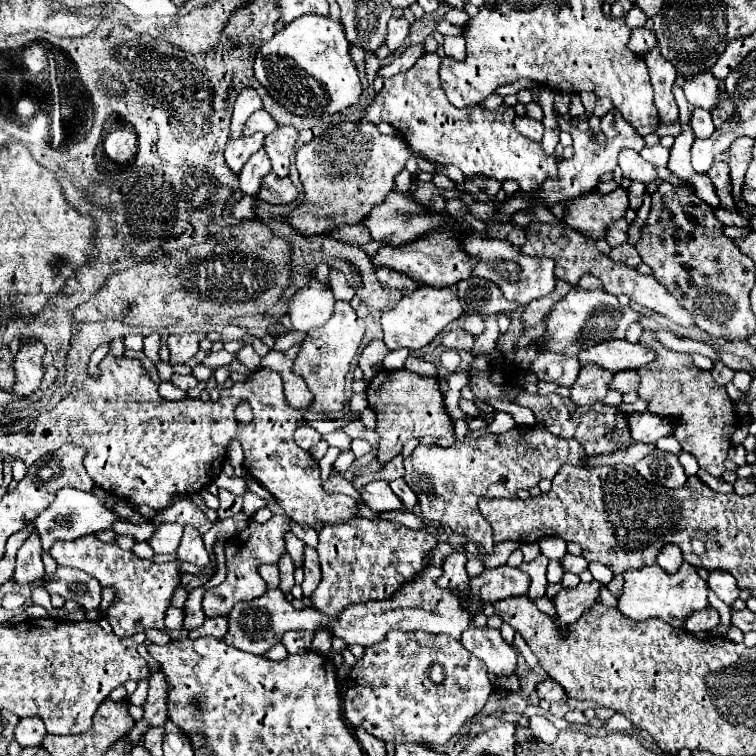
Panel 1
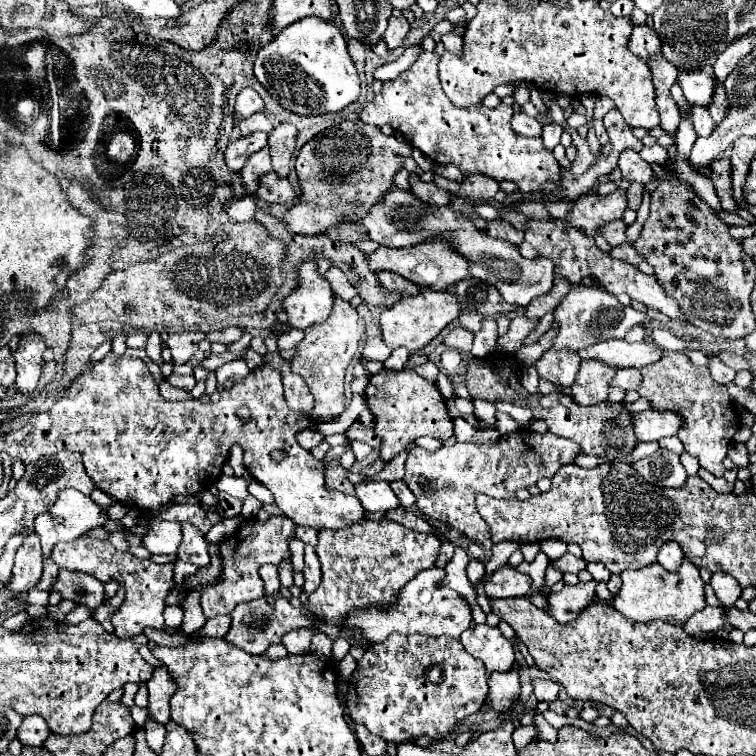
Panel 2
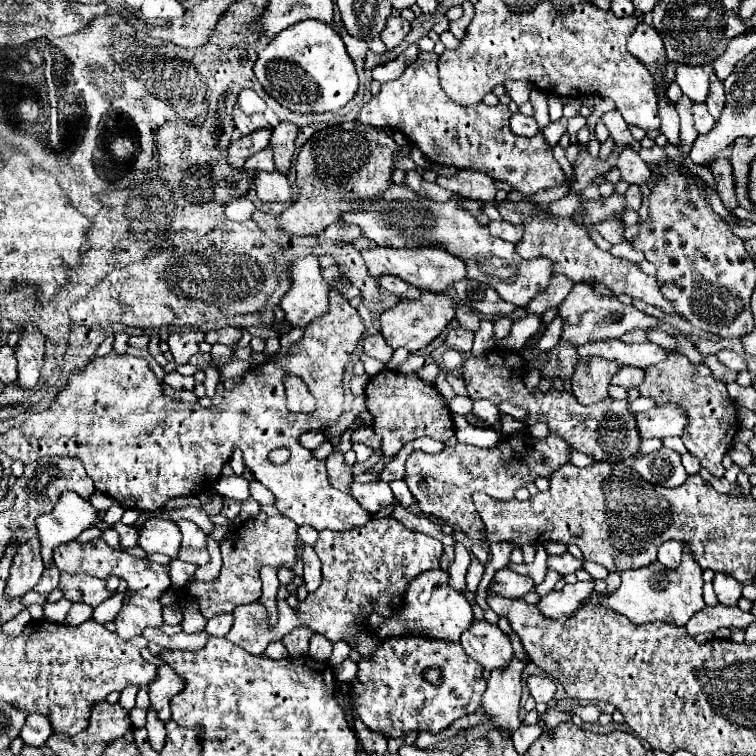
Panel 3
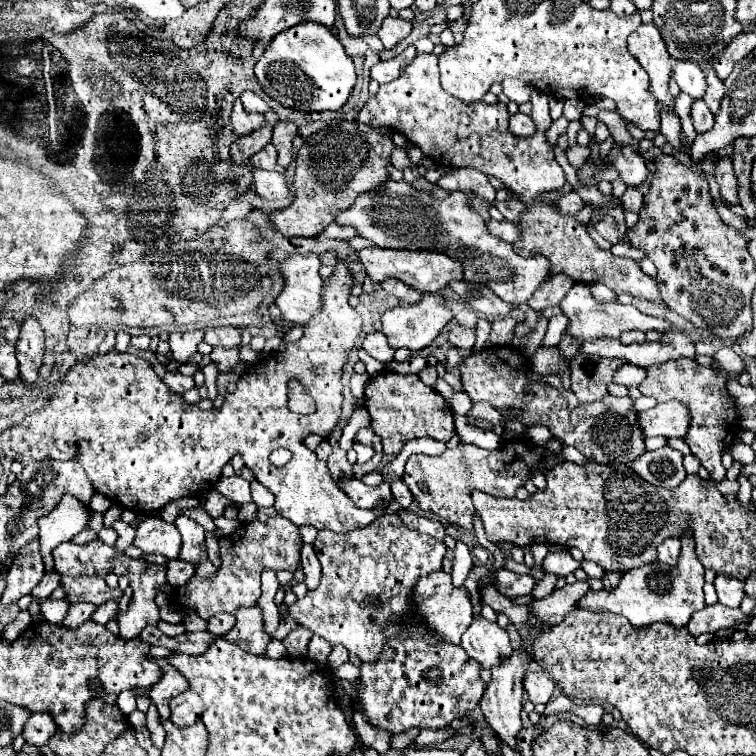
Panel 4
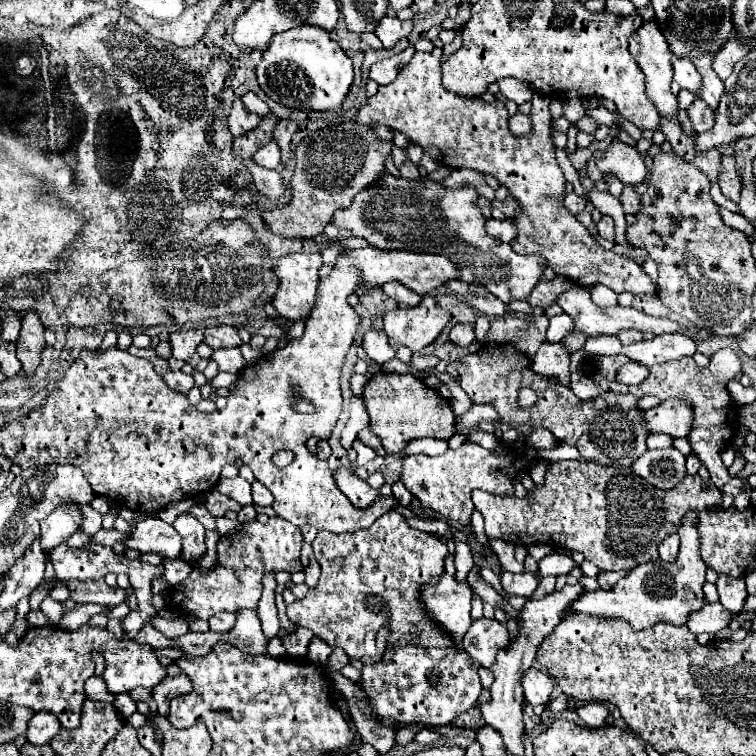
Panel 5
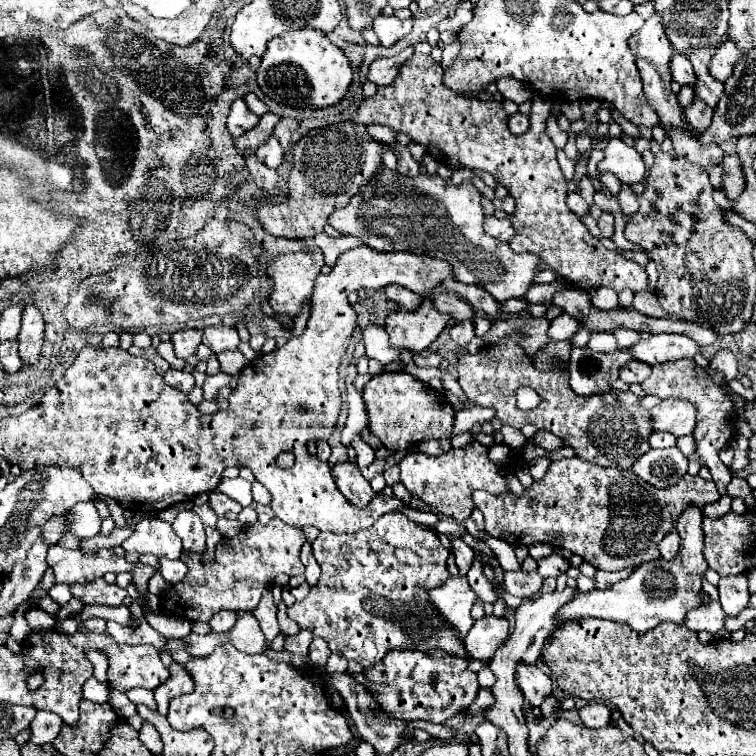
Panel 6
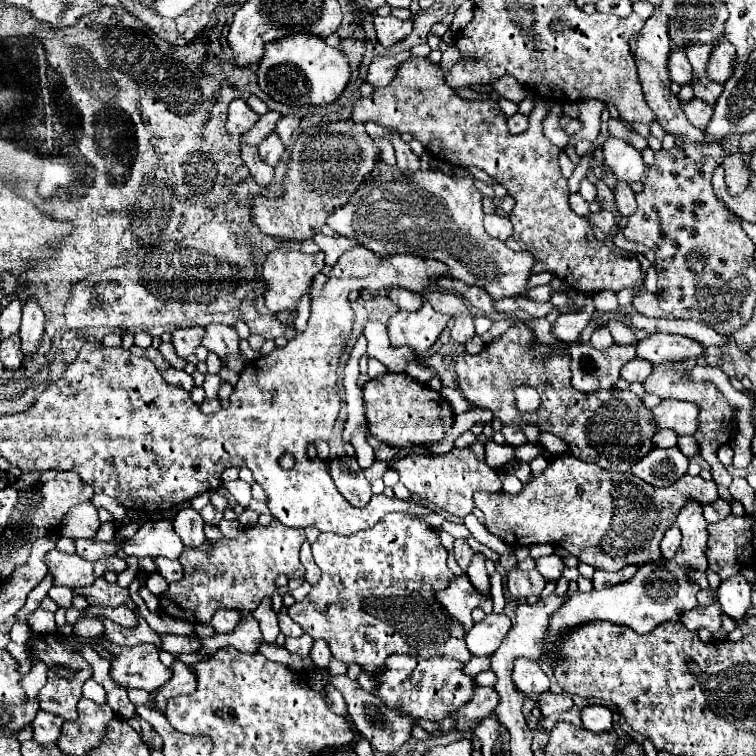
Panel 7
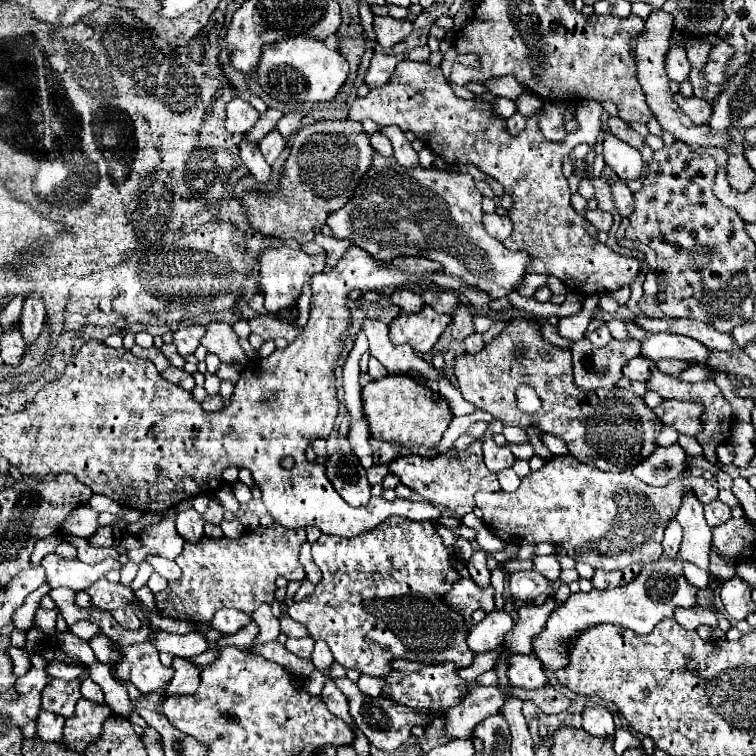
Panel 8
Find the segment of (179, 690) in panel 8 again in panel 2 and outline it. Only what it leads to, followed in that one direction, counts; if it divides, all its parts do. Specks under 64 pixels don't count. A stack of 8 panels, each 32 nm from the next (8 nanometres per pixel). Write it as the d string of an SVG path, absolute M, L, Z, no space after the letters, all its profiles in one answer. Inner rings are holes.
M160 666L154 670L148 688L148 718L158 724L166 724L170 720L170 696L176 692L176 684L172 682L166 668Z

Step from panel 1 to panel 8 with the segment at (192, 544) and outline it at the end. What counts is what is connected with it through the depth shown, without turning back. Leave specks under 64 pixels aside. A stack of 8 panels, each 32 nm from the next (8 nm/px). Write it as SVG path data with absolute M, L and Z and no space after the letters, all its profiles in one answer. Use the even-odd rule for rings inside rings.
M194 508L178 512L176 532L184 538L184 542L196 544L196 540L204 538L204 520L202 520L202 516Z

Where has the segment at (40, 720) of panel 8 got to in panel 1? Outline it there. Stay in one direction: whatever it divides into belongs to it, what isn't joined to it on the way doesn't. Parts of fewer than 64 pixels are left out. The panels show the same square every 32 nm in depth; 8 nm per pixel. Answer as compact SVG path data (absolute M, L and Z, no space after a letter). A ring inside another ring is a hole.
M34 716L34 718L22 718L14 730L14 740L26 748L26 746L40 746L46 736L44 722Z

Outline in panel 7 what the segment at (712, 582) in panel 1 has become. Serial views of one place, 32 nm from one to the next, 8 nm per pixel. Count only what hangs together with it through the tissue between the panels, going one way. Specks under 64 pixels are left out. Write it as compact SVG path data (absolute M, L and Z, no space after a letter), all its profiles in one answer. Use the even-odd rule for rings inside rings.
M742 574L726 578L720 582L718 588L718 602L730 618L742 618L744 612L752 606L750 604L750 584Z

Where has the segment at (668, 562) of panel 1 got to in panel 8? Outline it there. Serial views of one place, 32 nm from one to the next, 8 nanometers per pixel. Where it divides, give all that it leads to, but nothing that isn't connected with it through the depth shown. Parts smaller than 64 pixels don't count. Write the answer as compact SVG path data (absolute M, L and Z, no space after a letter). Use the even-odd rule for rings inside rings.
M672 520L672 524L668 524L666 532L664 532L664 540L662 540L662 548L664 548L664 554L668 558L674 558L680 550L680 542L682 542L682 528L676 520Z

